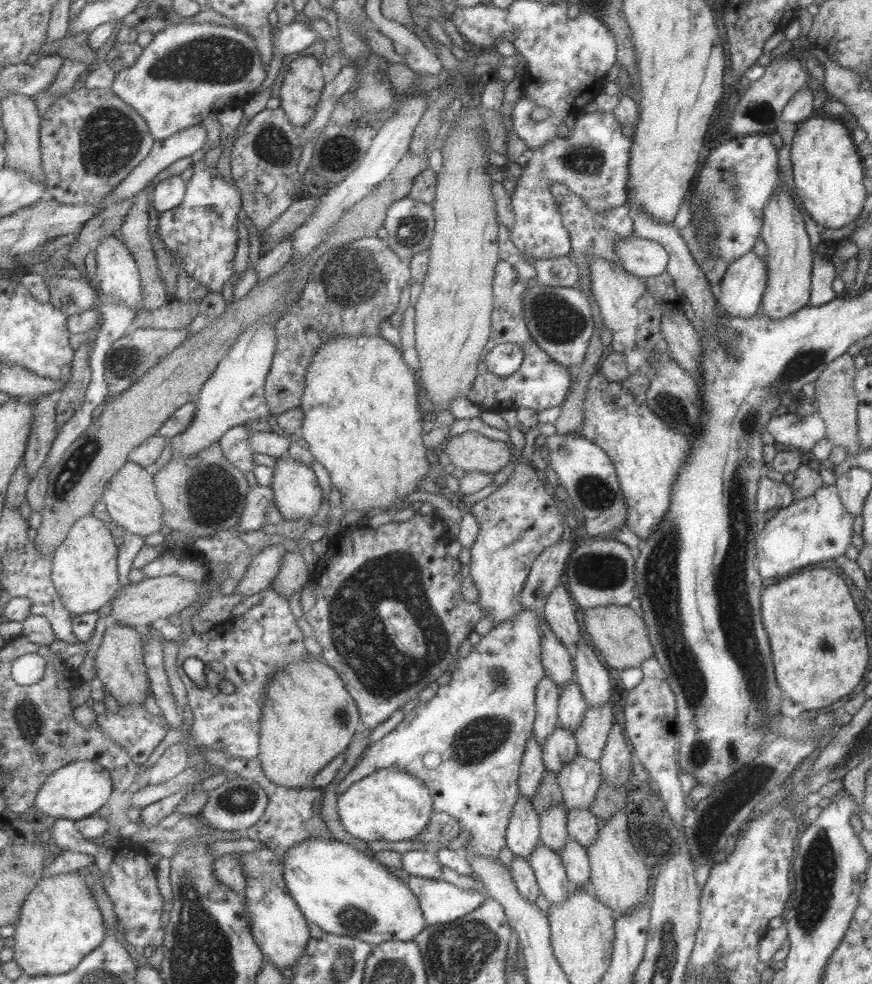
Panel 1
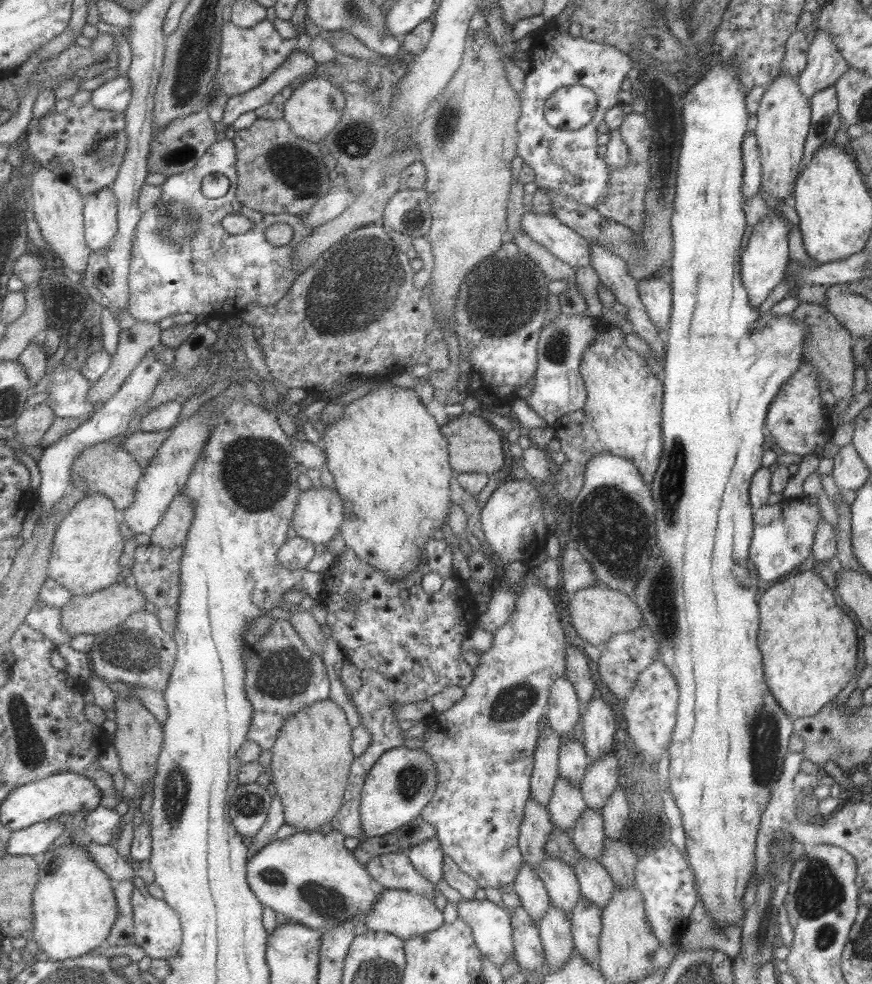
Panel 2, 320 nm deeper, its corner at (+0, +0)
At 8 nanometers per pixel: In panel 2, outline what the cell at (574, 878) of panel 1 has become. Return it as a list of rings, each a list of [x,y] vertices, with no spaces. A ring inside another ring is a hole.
[[[579,896],[571,915],[569,915],[570,931],[574,952],[584,962],[596,964],[598,958],[598,942],[600,939],[602,912]]]

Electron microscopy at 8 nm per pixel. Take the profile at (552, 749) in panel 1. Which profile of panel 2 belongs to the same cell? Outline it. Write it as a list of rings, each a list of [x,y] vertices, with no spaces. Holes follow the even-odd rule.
[[[557,776],[557,781],[551,791],[551,799],[546,805],[552,827],[570,832],[585,808],[580,787],[575,787],[571,785],[571,782],[563,781]]]

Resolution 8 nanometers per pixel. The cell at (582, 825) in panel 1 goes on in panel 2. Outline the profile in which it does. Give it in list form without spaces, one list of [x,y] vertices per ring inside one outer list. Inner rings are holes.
[[[581,854],[573,872],[579,883],[580,896],[602,912],[614,891],[613,881],[607,871],[597,860],[585,858]]]

